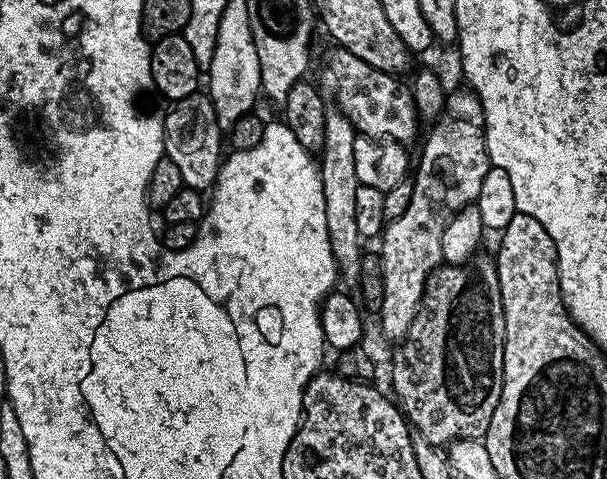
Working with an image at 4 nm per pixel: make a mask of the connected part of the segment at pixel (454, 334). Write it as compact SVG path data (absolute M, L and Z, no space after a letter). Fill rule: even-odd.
M476 257L466 265L440 265L427 279L420 309L413 317L407 336L398 344L399 352L391 363L394 398L401 404L401 410L418 438L443 449L459 439L483 439L486 436L503 388L504 345L505 313L494 258Z

